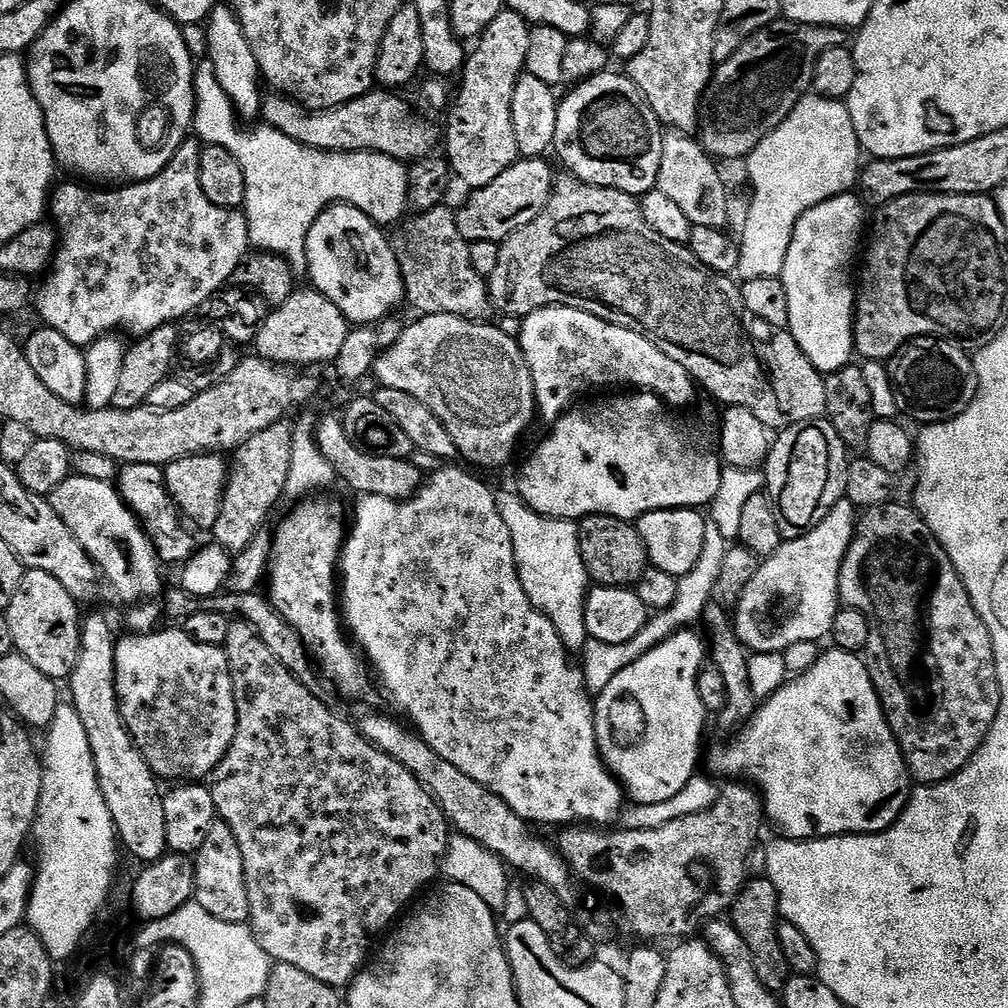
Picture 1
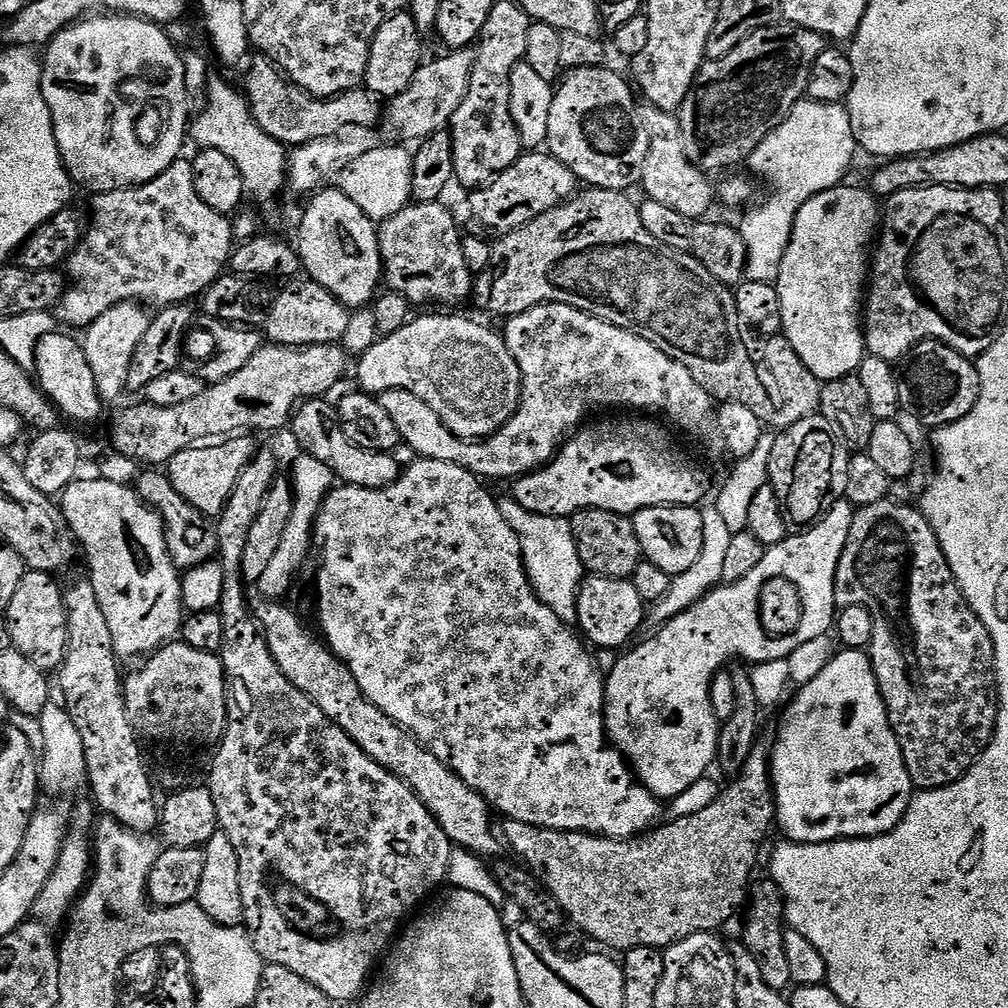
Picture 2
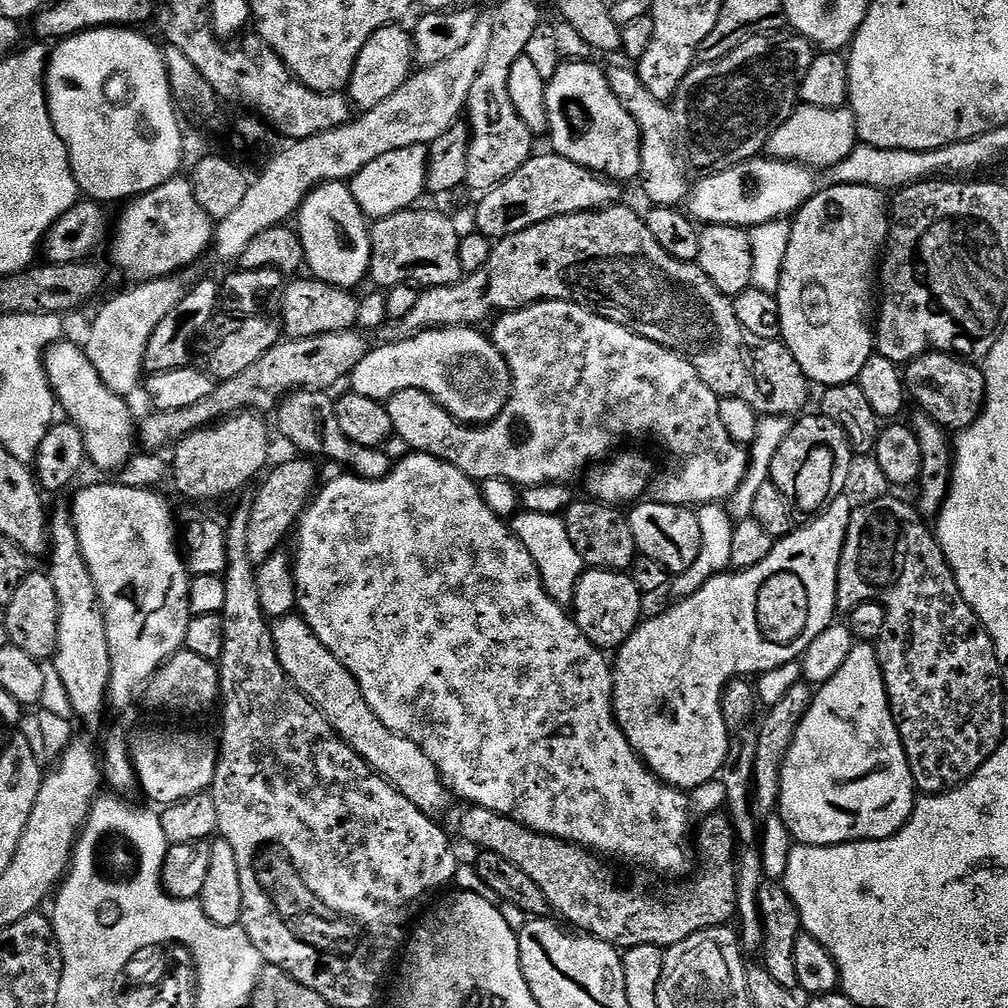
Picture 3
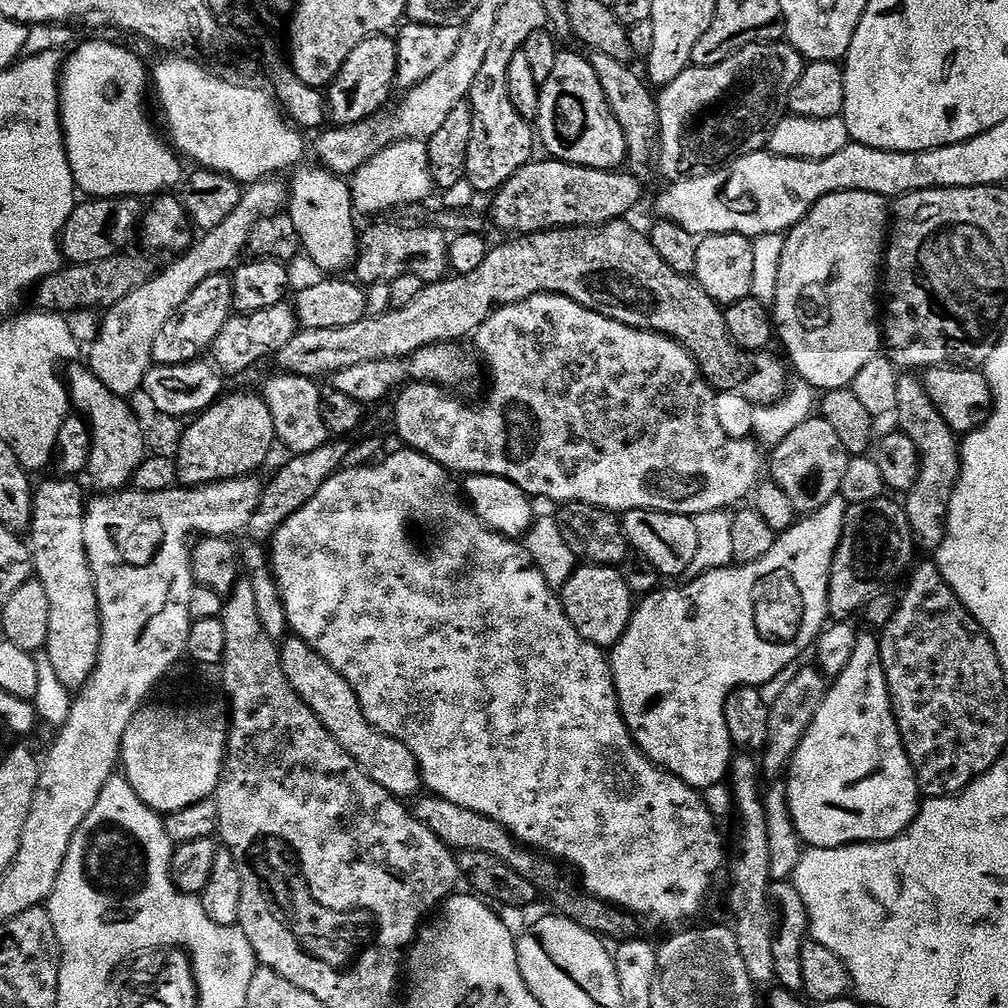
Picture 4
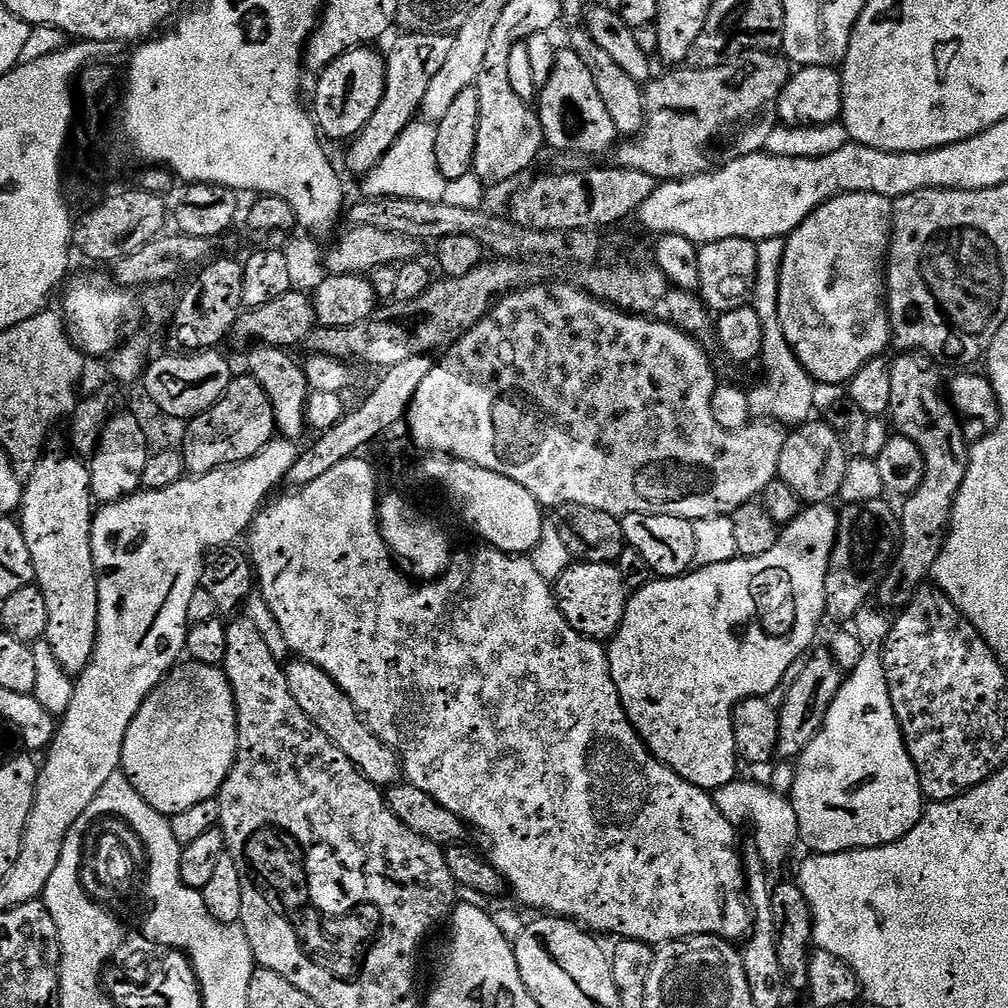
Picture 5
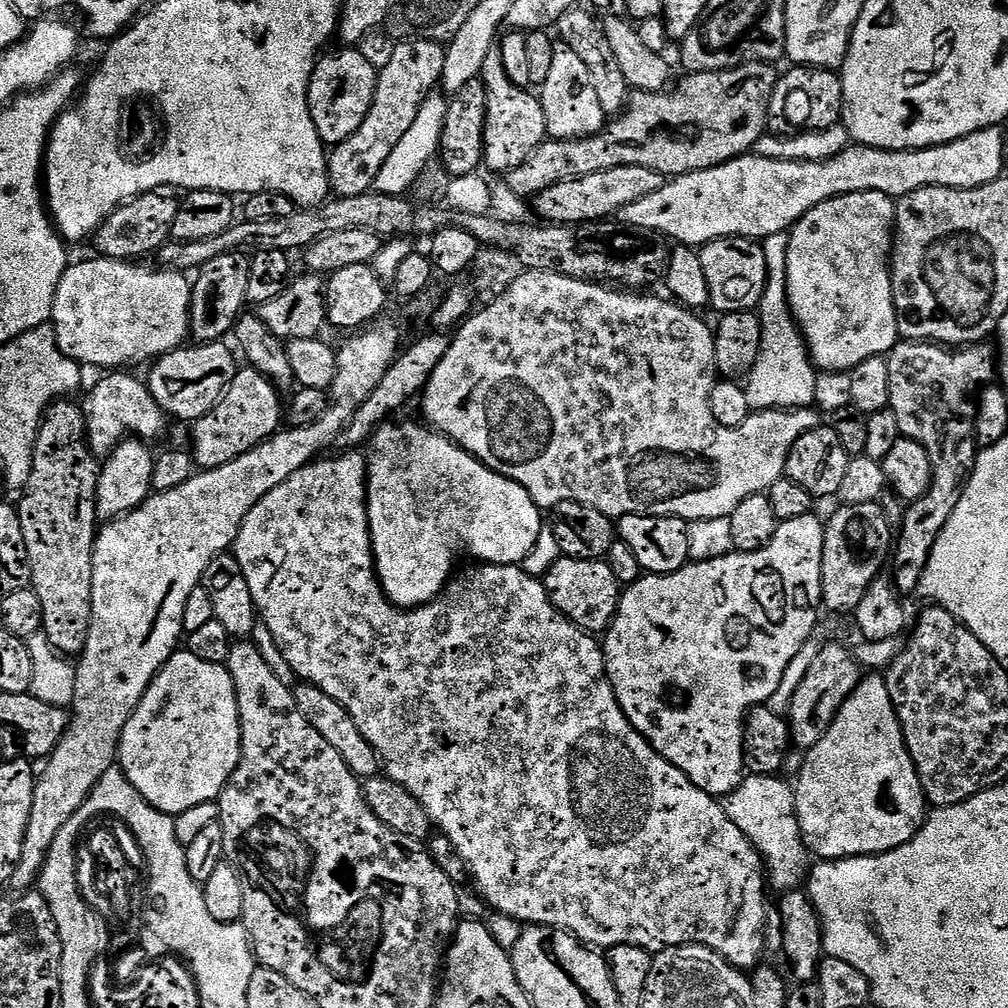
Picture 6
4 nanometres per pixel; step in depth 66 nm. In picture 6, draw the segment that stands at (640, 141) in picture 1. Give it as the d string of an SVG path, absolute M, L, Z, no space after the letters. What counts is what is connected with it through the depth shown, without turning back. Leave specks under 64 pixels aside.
M556 44L554 63L550 66L550 74L546 74L546 82L539 85L538 95L551 139L581 140L604 131L606 117L598 102L598 93L594 91L594 82L590 82L590 70L586 70L582 58L566 45Z

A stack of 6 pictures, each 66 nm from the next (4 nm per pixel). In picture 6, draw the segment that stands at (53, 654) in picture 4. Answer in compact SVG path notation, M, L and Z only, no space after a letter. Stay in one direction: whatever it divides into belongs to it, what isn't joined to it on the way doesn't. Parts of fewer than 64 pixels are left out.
M68 398L58 399L45 411L34 446L30 480L22 489L24 497L18 503L22 538L26 538L26 550L32 563L32 589L42 598L42 631L52 647L65 658L79 657L84 651L92 621L92 555L98 531L96 491L101 469L98 457L88 447L83 407L71 402Z

